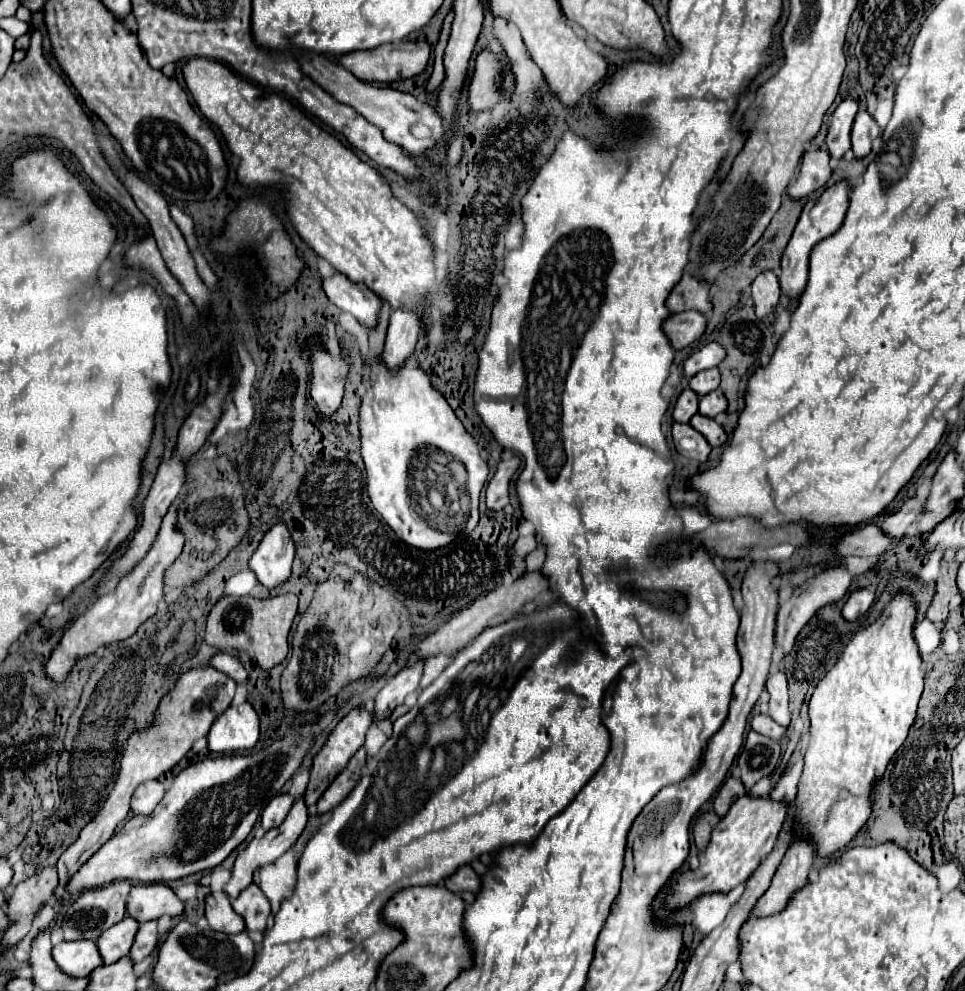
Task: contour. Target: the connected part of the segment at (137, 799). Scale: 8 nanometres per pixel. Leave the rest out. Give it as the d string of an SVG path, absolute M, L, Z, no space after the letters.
M141 784L131 796L131 812L133 814L151 814L161 796L165 794L163 784Z

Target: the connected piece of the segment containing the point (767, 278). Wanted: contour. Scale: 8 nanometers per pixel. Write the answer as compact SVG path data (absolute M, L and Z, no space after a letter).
M767 270L767 272L761 272L753 284L751 284L751 290L753 290L753 302L755 302L755 314L759 318L771 314L779 302L779 296L781 296L781 286L779 286L779 278L775 276L775 272Z

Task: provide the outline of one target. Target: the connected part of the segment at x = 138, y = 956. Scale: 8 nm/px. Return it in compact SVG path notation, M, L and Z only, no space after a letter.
M143 922L139 924L139 930L135 934L135 942L131 946L129 958L133 962L141 962L153 952L155 946L157 946L157 922Z

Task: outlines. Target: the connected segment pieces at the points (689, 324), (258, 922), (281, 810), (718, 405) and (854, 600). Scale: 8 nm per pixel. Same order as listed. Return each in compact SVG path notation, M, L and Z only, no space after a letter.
M679 312L665 318L663 332L667 334L673 350L681 350L697 340L707 326L707 318L701 312Z
M257 884L247 886L233 902L231 902L233 910L237 914L243 916L245 924L249 930L257 930L263 932L267 928L267 918L271 914L271 906L269 900L265 898L265 894L261 892L261 888Z
M279 794L279 796L275 796L275 798L265 806L265 810L263 810L263 814L261 814L261 826L263 826L263 830L269 830L269 828L273 828L273 826L279 826L279 824L285 820L285 816L289 814L293 800L295 800L295 798L289 796L289 794Z
M719 388L699 398L699 414L703 414L703 416L713 418L713 416L717 416L719 412L723 412L725 408L727 408L725 396L723 396L723 392L721 392Z
M855 590L849 596L847 604L843 606L843 618L845 620L857 620L859 616L863 616L871 608L873 600L875 600L875 594L871 590Z

